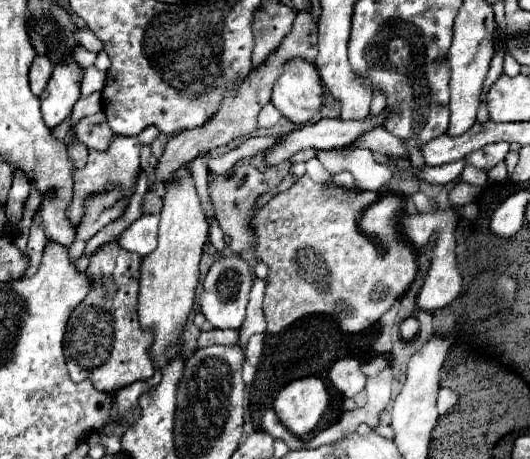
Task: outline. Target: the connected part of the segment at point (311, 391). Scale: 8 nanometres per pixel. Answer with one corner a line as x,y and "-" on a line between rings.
305,377
285,385
275,401
273,409
279,421
297,437
303,437
315,429
323,411
327,409
329,395
321,379

